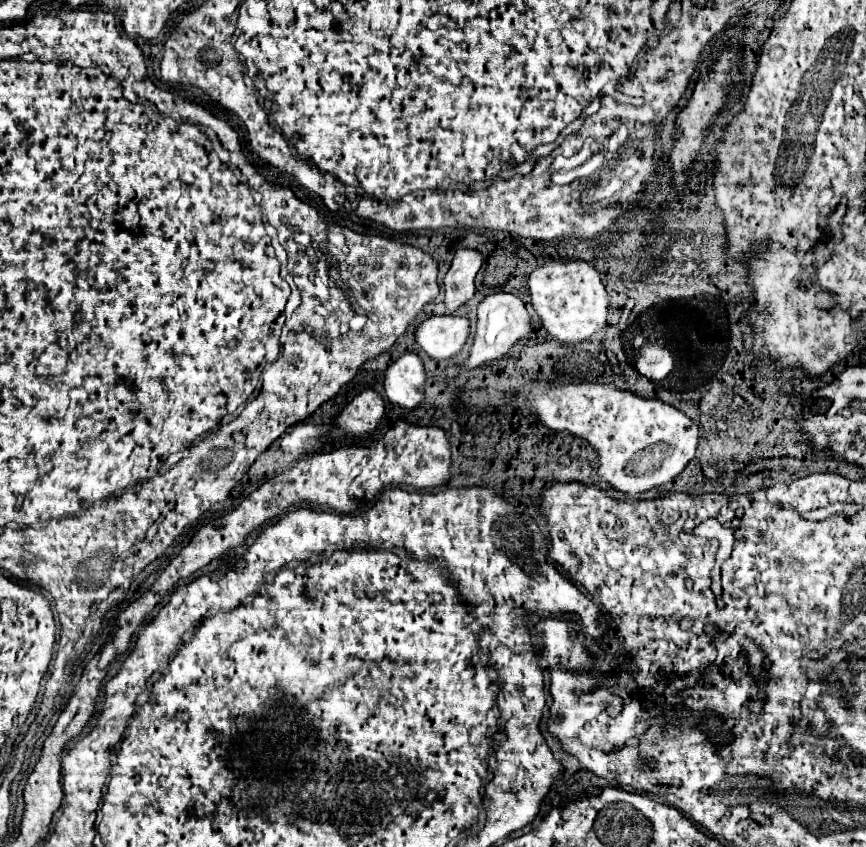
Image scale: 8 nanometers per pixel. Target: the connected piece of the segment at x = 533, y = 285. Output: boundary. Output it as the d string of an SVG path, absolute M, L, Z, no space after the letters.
M548 262L530 274L528 290L544 328L564 344L588 340L606 324L608 294L600 282L598 270L586 262Z

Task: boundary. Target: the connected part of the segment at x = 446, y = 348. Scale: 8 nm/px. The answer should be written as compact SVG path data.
M430 316L416 328L416 342L430 358L448 360L462 350L468 334L470 322L464 316Z

